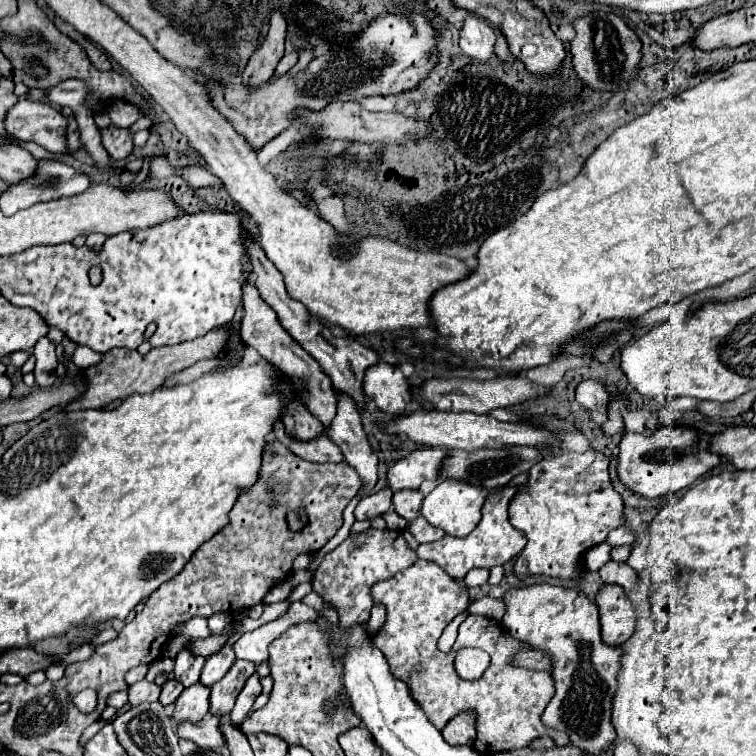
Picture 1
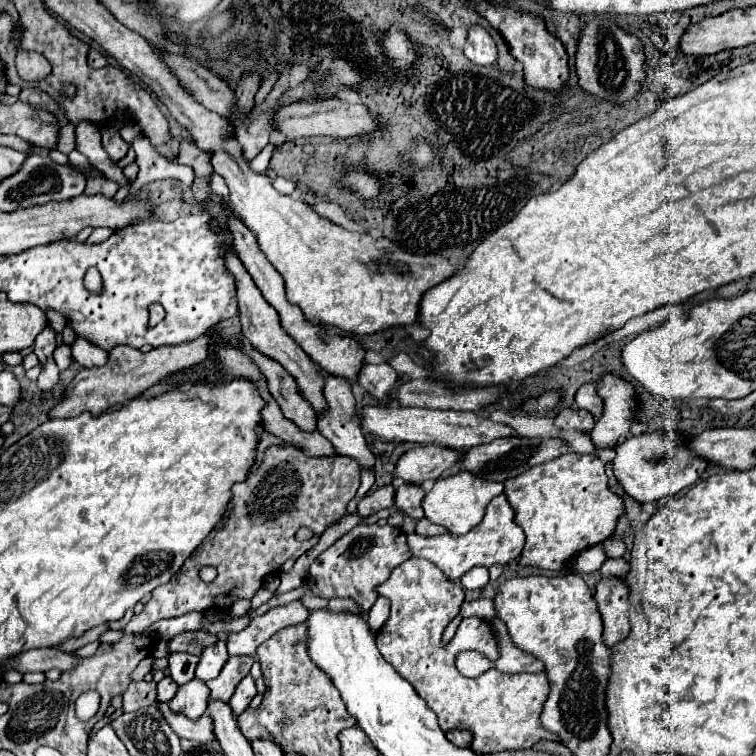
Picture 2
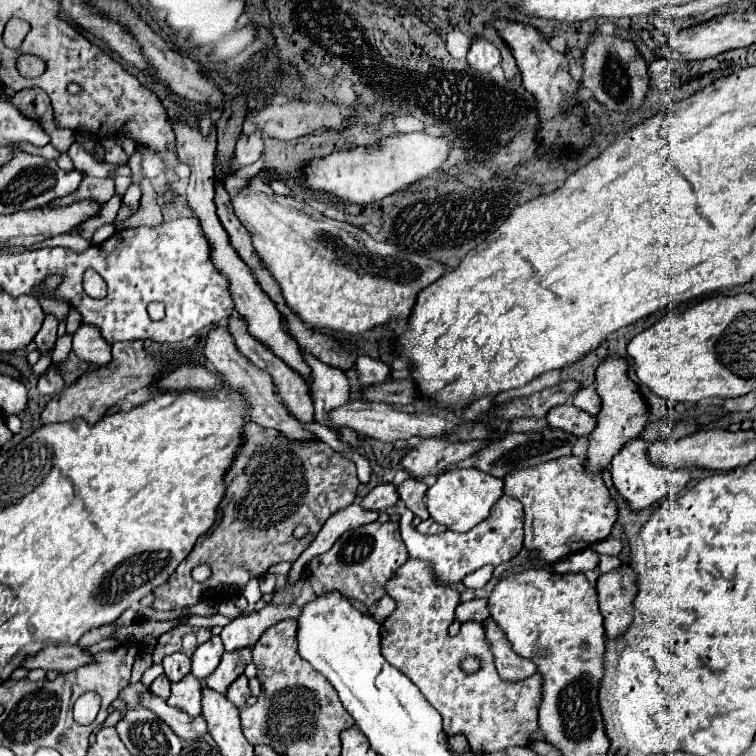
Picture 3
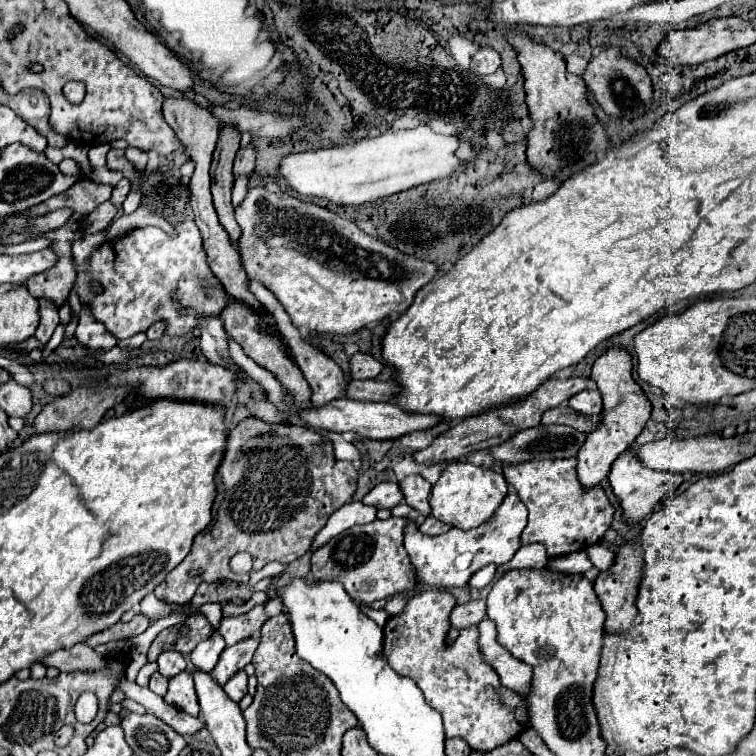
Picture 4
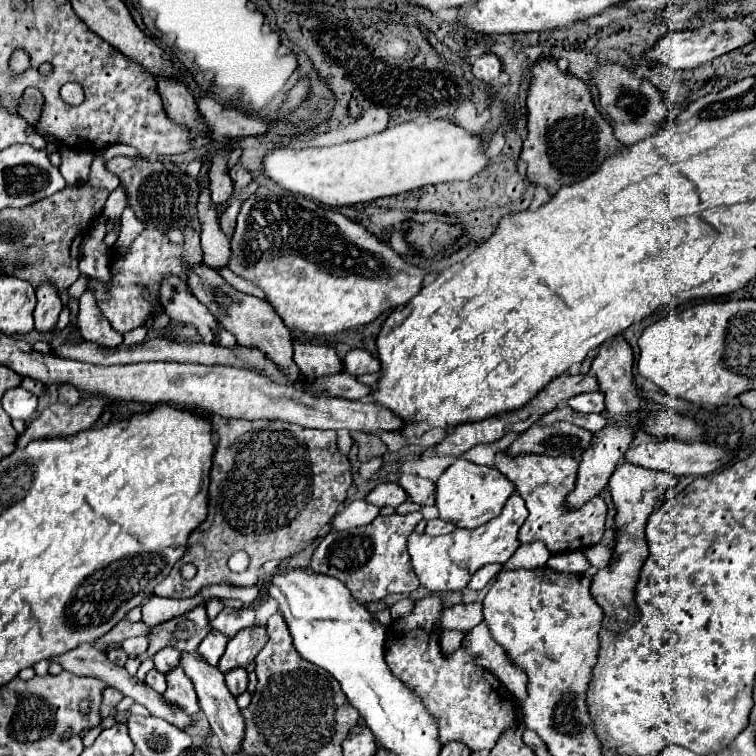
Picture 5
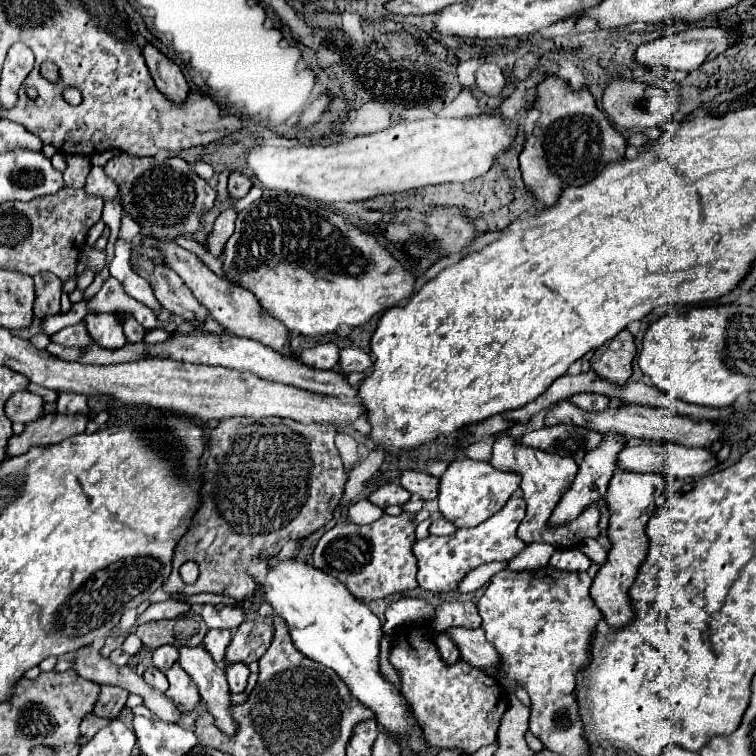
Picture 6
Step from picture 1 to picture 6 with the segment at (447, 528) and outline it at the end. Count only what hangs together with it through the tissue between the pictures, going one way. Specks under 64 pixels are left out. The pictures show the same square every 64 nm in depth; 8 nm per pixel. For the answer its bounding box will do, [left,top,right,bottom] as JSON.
[440,458,520,528]

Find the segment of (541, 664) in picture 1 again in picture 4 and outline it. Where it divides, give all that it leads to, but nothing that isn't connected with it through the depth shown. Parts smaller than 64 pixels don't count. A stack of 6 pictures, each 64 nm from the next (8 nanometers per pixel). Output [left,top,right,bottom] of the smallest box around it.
[478,618,532,696]

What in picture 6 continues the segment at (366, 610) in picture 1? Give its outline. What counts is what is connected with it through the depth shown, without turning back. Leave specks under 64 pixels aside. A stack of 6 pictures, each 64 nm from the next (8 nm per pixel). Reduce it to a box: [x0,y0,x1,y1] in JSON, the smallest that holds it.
[314,510,430,600]

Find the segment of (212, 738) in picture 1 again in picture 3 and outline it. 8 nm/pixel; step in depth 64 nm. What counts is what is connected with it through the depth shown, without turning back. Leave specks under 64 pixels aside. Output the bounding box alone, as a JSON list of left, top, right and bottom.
[140,692,208,740]

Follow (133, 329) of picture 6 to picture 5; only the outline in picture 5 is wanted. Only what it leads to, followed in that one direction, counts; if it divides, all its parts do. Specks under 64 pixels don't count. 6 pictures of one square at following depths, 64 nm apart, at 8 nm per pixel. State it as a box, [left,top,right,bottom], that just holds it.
[124,326,148,344]

